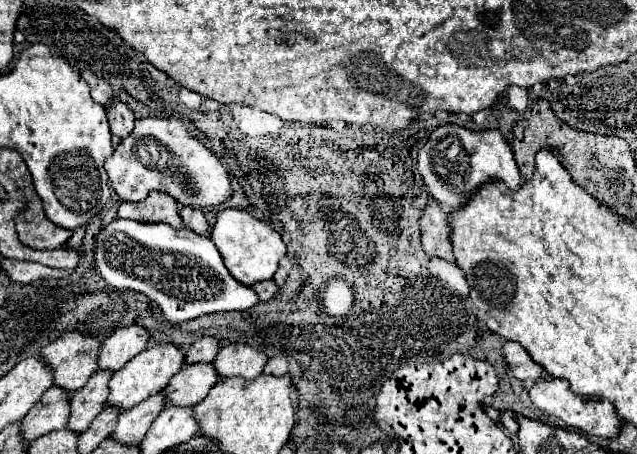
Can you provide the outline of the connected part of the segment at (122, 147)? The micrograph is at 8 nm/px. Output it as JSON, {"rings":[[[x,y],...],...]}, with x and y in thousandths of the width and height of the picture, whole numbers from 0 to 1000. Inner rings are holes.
{"rings":[[[221,260],[212,264],[212,286],[181,326],[177,344],[165,352],[165,379],[174,396],[174,410],[187,427],[190,441],[221,445],[234,432],[234,423],[259,423],[268,427],[284,454],[300,454],[306,463],[325,454],[344,454],[359,441],[359,383],[342,348],[325,330],[281,260]]]}

